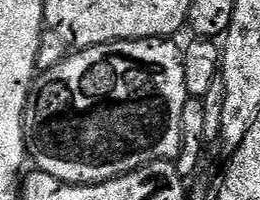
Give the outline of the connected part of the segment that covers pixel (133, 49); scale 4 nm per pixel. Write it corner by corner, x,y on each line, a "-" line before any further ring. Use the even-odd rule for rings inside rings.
170,38
156,40
117,40
111,44
97,44
91,48
71,51
52,70
38,72
34,77
34,87
26,103
26,147
31,161
35,160
41,171
52,174
52,178
61,180
63,184
102,184
117,176
142,168
157,160
177,161
182,150
182,115
188,99
184,86
183,49
174,45

